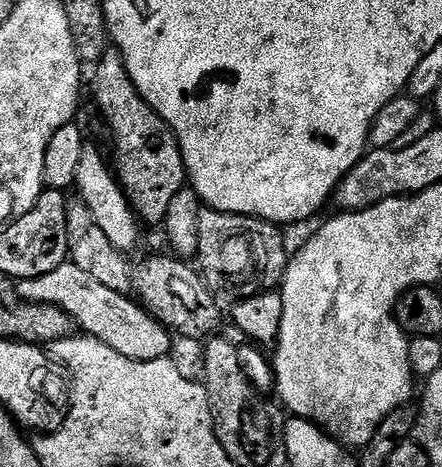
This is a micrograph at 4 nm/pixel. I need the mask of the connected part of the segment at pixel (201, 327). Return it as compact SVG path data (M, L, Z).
M71 199L66 205L66 213L68 214L70 258L71 261L80 266L86 274L92 278L96 278L101 285L108 286L109 289L116 290L117 292L123 294L136 292L140 296L138 298L156 316L160 317L164 324L172 326L173 331L177 333L178 336L206 338L219 331L218 304L214 301L215 293L207 287L201 275L195 274L195 276L193 276L193 274L182 265L185 263L183 263L181 259L175 258L173 255L170 255L171 257L152 256L144 259L140 263L134 263L130 260L132 258L127 253L120 251L118 247L112 244L112 241L108 238L108 234L104 234L104 230L100 230L100 226L96 226L96 222L92 218L92 210L88 210L88 206L82 199Z

